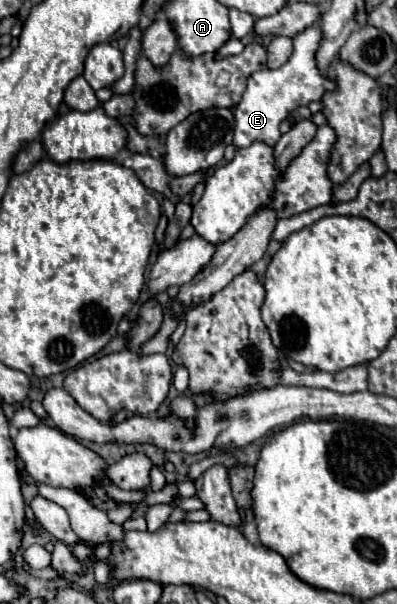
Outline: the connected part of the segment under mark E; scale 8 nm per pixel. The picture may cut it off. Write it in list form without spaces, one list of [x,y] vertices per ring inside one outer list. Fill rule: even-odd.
[[[312,25],[306,31],[294,35],[294,53],[280,69],[266,69],[250,75],[248,87],[242,95],[242,101],[238,103],[234,111],[234,147],[248,147],[254,141],[264,141],[268,145],[274,145],[280,139],[280,123],[288,117],[290,111],[308,105],[310,101],[322,99],[324,93],[336,91],[336,83],[322,77],[314,63],[314,51],[318,49],[318,43],[322,39],[320,25]]]

